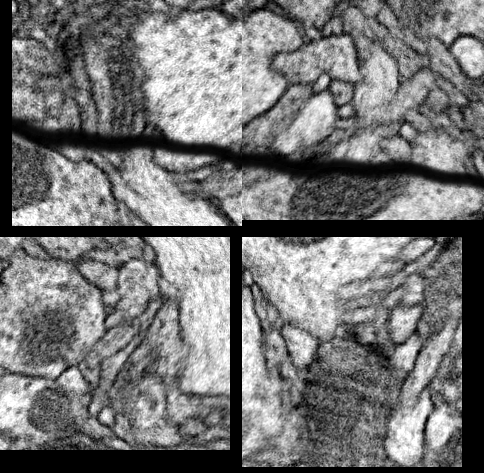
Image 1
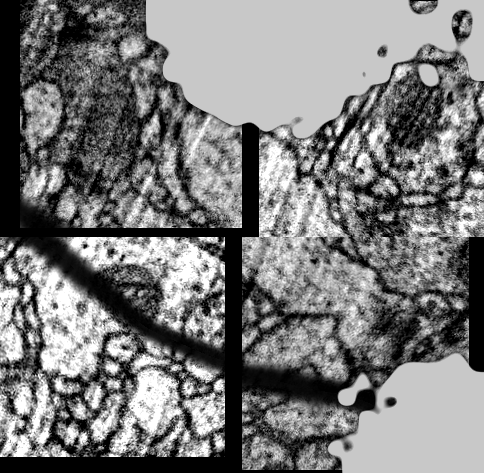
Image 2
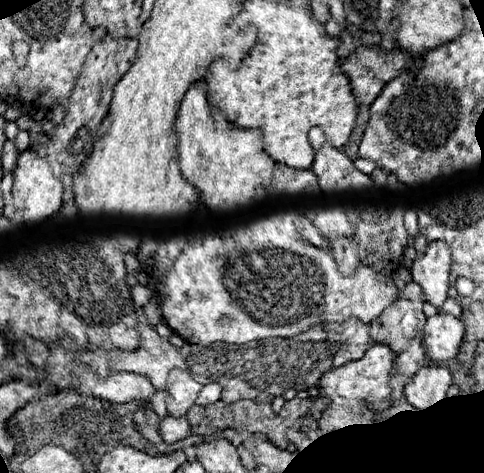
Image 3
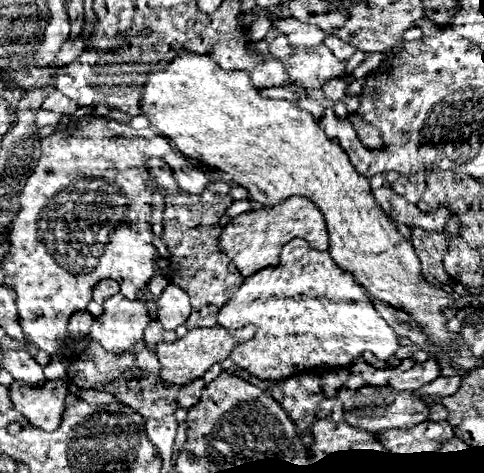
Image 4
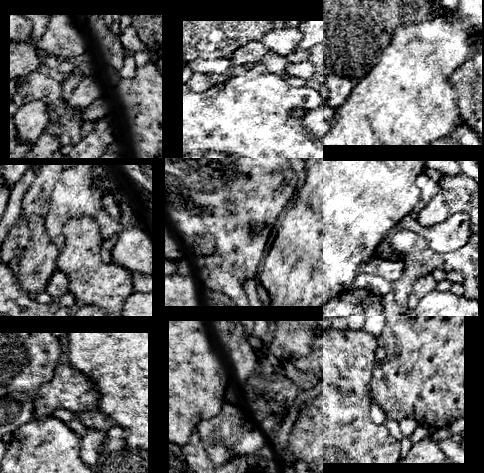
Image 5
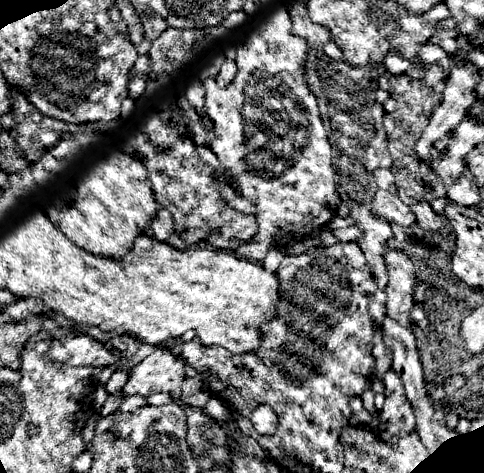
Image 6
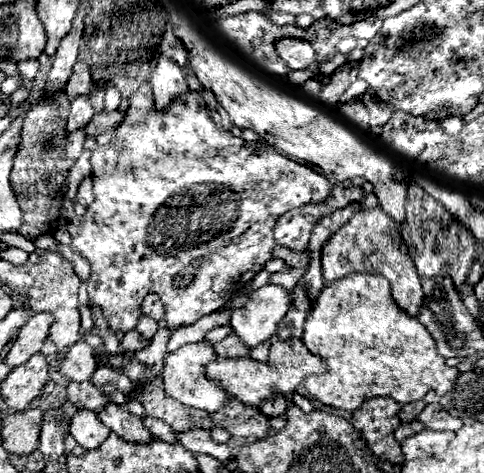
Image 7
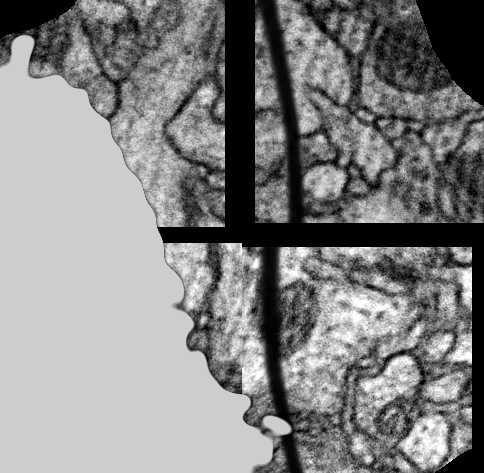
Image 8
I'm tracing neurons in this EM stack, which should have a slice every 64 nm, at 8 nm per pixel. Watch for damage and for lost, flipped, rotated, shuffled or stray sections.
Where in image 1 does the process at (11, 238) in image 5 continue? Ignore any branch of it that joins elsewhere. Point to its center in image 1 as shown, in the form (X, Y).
(385, 15)

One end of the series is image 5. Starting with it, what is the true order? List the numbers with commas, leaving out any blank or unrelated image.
5, 7, 1, 2, 8, 4, 6, 3

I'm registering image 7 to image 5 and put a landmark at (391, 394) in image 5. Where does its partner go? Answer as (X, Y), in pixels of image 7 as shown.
(448, 106)

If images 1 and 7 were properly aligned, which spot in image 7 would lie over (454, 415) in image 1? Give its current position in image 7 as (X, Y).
(19, 48)

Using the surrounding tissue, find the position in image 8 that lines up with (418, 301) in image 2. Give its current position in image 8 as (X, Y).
(116, 75)

